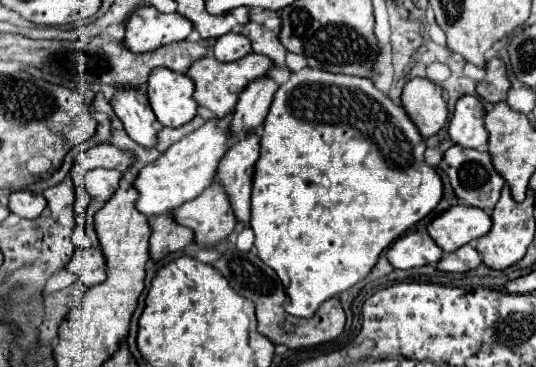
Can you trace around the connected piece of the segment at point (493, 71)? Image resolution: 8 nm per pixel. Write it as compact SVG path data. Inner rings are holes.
M490 58L486 62L486 76L482 82L478 82L476 86L476 94L486 100L486 102L500 102L506 98L506 92L510 88L508 76L506 76L506 66L500 58ZM486 84L486 86L482 86Z

